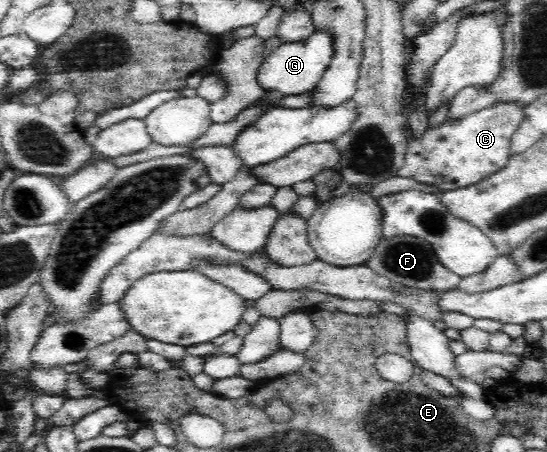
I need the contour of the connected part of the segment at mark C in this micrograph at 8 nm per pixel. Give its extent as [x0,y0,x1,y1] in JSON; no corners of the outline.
[399,102,523,193]

